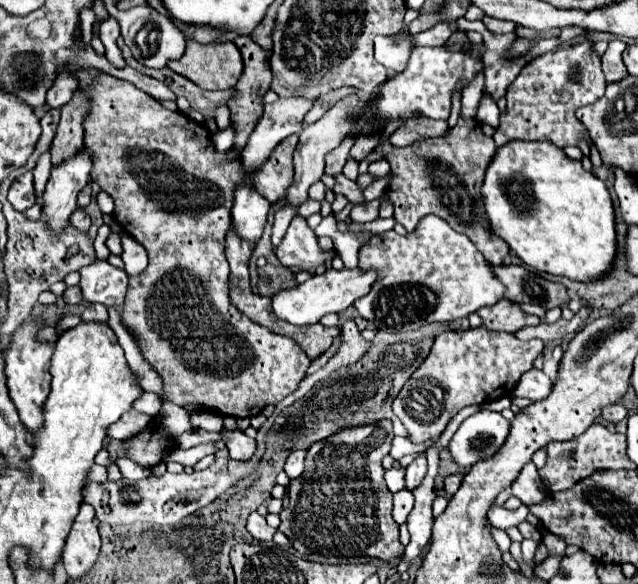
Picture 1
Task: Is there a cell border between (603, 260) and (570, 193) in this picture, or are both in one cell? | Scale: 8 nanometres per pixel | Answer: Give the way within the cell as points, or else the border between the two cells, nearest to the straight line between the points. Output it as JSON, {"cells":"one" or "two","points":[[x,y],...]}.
{"cells":"one","points":[[592,241]]}

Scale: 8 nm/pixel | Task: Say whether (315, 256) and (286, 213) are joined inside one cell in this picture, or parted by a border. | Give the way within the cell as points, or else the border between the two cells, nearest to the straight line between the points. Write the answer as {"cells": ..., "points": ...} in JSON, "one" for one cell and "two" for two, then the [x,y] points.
{"cells":"two","points":[[276,252],[295,216]]}

